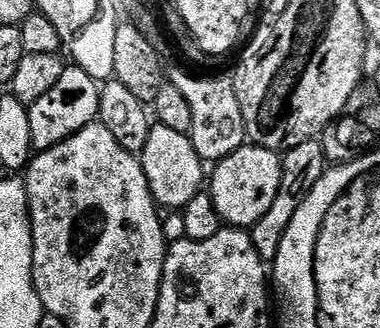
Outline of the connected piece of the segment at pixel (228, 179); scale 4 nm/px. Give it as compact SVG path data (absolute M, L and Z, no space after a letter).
M245 145L237 149L229 157L220 159L214 164L212 173L209 175L209 194L213 205L217 209L220 220L229 227L242 227L250 229L254 227L261 217L265 217L265 212L269 210L269 205L273 205L273 197L277 197L277 189L281 189L281 173L283 172L283 160L280 152L270 151L264 147Z

